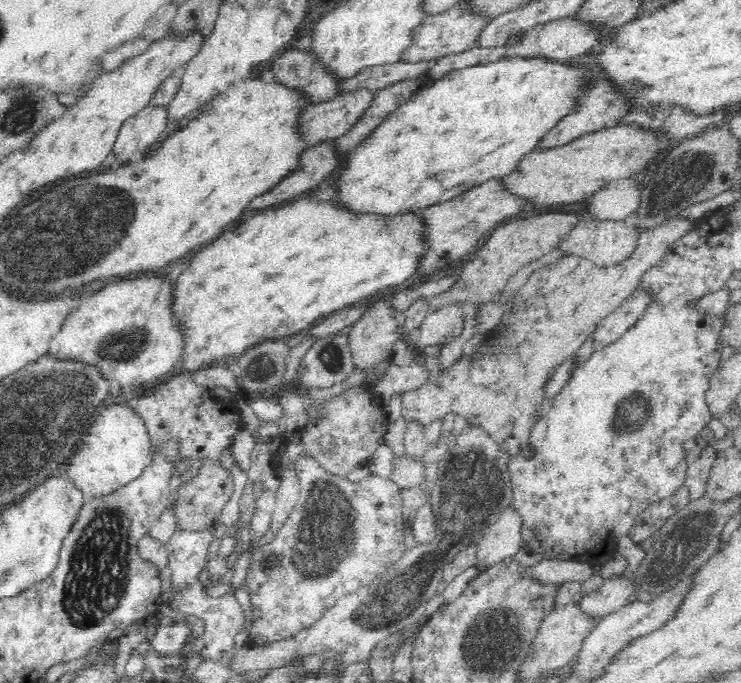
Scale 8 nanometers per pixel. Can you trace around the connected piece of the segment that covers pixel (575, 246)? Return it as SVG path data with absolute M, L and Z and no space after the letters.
M584 218L577 219L568 230L566 234L560 238L560 241L550 250L552 252L554 249L560 252L560 259L556 262L560 262L563 258L570 258L576 256L578 258L584 258L598 267L610 267L611 265L620 263L625 260L633 251L637 244L637 238L639 236L639 231L636 228L628 227L622 220L602 220L600 218Z

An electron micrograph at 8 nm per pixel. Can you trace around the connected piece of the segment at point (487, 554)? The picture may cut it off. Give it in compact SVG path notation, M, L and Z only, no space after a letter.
M506 507L501 515L490 521L472 551L476 553L476 563L486 566L501 562L516 554L521 548L520 515Z

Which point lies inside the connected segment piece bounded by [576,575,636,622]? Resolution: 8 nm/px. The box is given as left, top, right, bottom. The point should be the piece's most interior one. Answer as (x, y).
(616, 592)

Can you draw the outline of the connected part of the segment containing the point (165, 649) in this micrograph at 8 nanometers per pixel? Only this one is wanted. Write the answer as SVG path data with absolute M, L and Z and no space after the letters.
M181 622L169 626L158 625L154 636L148 640L148 647L158 655L181 653L189 631L188 624Z

